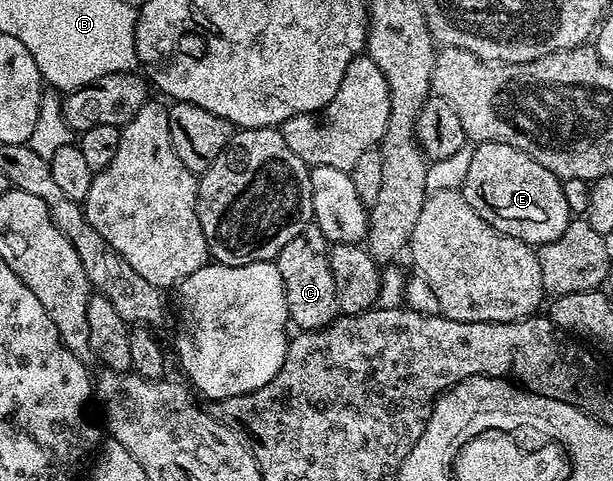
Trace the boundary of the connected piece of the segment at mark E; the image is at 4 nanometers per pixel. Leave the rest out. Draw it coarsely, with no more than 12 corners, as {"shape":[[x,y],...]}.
{"shape":[[476,144],[462,191],[494,230],[554,242],[564,186],[530,154]]}

